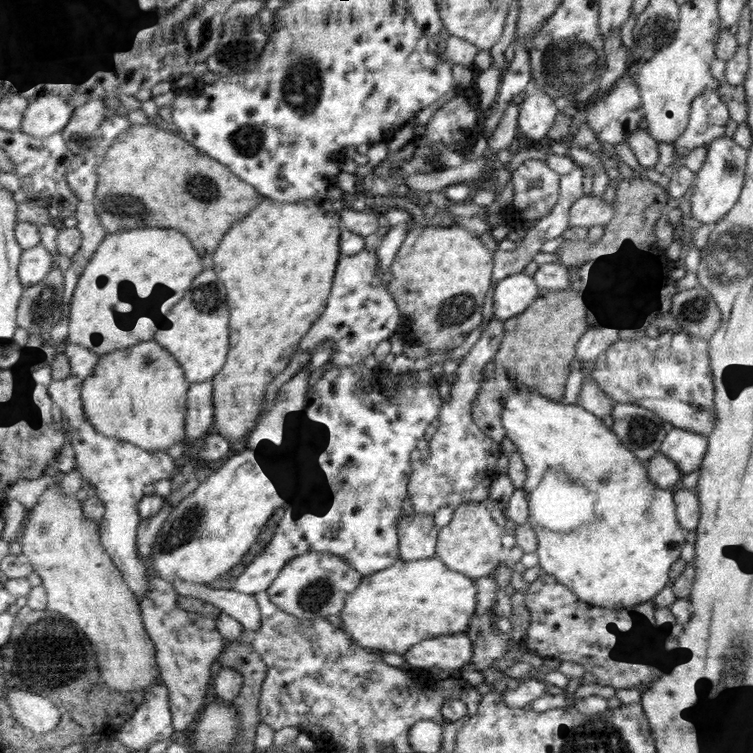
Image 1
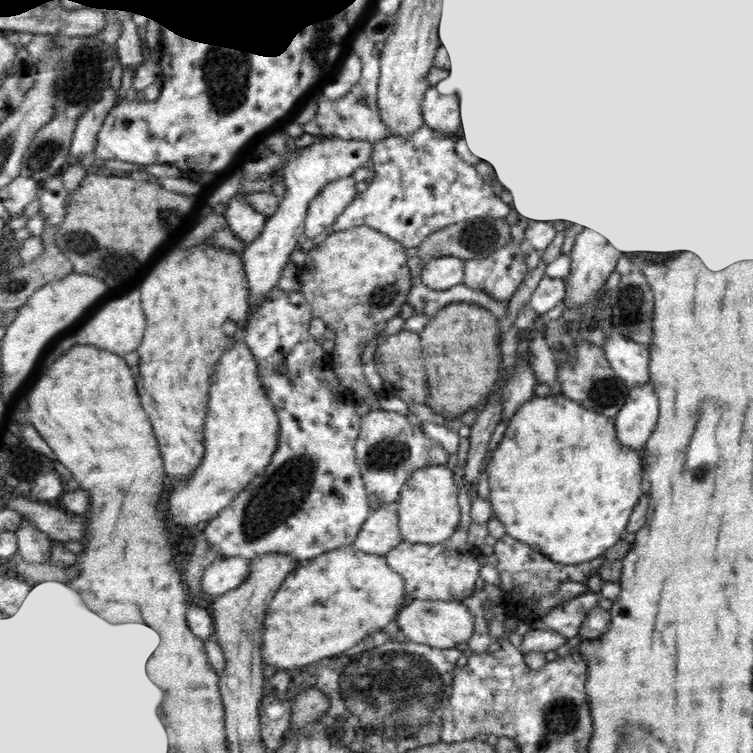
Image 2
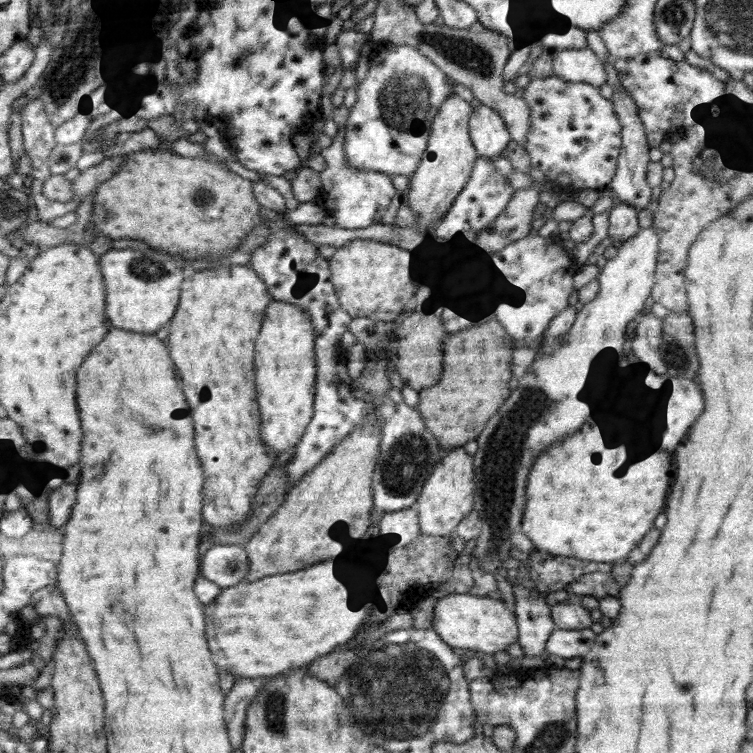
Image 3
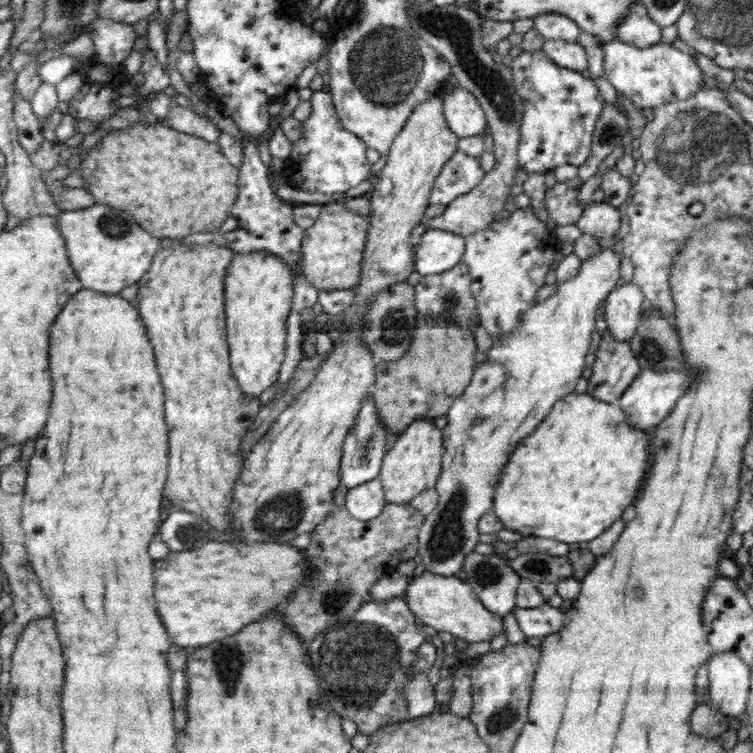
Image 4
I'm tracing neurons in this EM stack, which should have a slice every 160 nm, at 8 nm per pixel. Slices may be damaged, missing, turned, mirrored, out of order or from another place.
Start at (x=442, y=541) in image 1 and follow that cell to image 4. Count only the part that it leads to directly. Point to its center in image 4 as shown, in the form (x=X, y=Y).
(x=413, y=466)

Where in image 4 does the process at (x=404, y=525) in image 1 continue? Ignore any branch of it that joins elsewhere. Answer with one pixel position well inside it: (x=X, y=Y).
(x=366, y=502)

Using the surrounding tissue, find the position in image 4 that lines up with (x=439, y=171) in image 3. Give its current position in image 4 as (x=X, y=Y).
(x=416, y=146)

